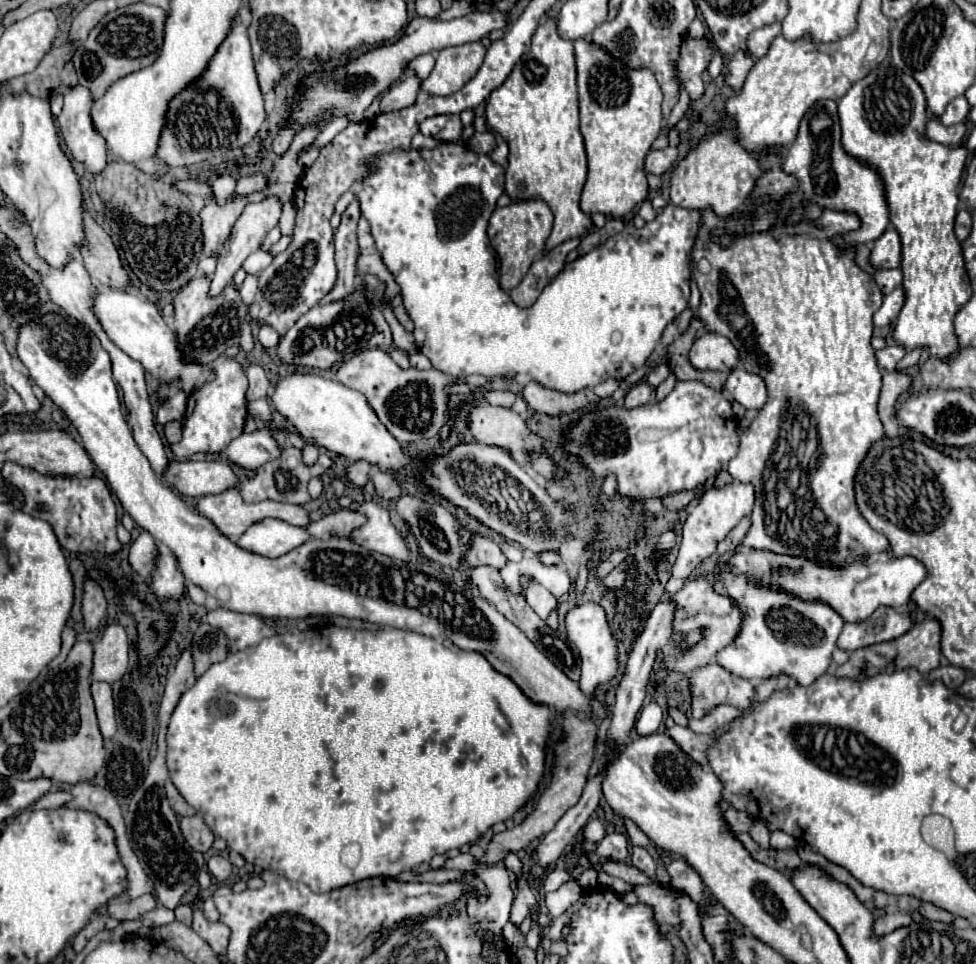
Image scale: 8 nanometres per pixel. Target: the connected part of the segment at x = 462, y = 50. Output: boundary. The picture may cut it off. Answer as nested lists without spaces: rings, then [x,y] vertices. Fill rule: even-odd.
[[[469,42],[441,50],[433,72],[421,82],[421,90],[431,96],[455,94],[477,74],[483,58],[485,46],[481,42]]]

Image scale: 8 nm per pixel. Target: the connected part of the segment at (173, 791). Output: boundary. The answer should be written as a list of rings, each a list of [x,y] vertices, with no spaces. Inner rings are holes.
[[[171,780],[165,784],[165,790],[167,790],[167,800],[169,800],[171,808],[173,808],[179,816],[193,816],[193,814],[195,814],[195,810],[185,802],[185,798],[177,792],[177,788],[173,786]]]

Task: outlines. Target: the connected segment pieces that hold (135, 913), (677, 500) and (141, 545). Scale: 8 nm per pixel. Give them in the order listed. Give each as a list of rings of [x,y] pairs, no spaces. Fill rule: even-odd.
[[[123,892],[107,902],[107,912],[117,920],[135,920],[143,912],[149,912],[155,908],[155,898],[151,894],[139,896],[137,900],[129,900],[129,896]]]
[[[697,488],[697,490],[693,490],[693,492],[681,492],[681,494],[675,494],[673,498],[665,498],[665,506],[667,508],[671,508],[671,510],[681,510],[683,506],[687,506],[697,494],[701,492],[701,488]]]
[[[143,530],[139,534],[139,538],[135,538],[131,542],[131,548],[129,548],[127,560],[129,560],[131,568],[137,574],[141,574],[143,578],[149,578],[149,570],[153,570],[153,546],[157,546],[153,536]]]

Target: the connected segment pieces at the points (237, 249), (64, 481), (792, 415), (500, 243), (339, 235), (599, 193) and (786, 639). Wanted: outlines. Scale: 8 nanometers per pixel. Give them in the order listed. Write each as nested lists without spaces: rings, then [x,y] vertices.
[[[271,196],[259,204],[247,204],[245,206],[241,218],[233,226],[233,234],[229,236],[229,242],[225,242],[225,246],[221,250],[221,258],[217,260],[217,268],[215,268],[211,286],[209,286],[209,296],[219,296],[227,286],[233,284],[233,278],[235,278],[237,270],[243,266],[245,258],[261,248],[267,232],[279,222],[279,216],[281,216],[281,202],[275,196]]]
[[[5,462],[5,466],[1,468],[1,476],[25,494],[23,512],[51,524],[61,548],[67,548],[71,552],[95,550],[103,554],[113,554],[121,548],[121,542],[115,534],[119,522],[115,502],[103,478],[55,478],[37,474],[35,470],[17,466],[13,462]]]
[[[823,210],[823,216],[815,220],[821,228],[815,228],[811,220],[789,226],[781,218],[781,226],[769,232],[739,238],[727,248],[713,244],[711,228],[723,226],[727,232],[743,232],[749,226],[745,220],[737,220],[737,216],[721,222],[713,214],[703,214],[703,226],[691,260],[697,264],[701,258],[707,258],[711,264],[709,274],[693,268],[701,292],[697,318],[709,332],[729,338],[739,350],[741,366],[761,376],[769,390],[769,400],[757,420],[747,430],[739,430],[739,454],[727,466],[735,480],[755,486],[753,526],[743,544],[751,550],[801,556],[827,568],[845,568],[859,558],[889,552],[889,540],[867,524],[855,502],[855,474],[871,446],[885,436],[877,414],[881,372],[871,348],[871,318],[879,310],[883,294],[871,274],[853,262],[853,252],[839,252],[831,242],[835,234],[857,230],[859,218],[855,214]]]
[[[525,200],[517,204],[509,204],[505,208],[495,208],[491,220],[489,220],[489,238],[491,246],[497,252],[499,258],[499,286],[501,290],[509,292],[513,290],[523,276],[527,274],[529,266],[543,256],[545,240],[551,234],[553,226],[553,212],[543,200]]]
[[[355,198],[341,216],[341,226],[335,232],[335,262],[337,262],[337,282],[321,298],[319,304],[329,304],[333,300],[347,298],[355,288],[355,264],[359,258],[357,246],[357,222],[361,218],[359,200]]]
[[[577,40],[573,42],[573,48],[577,64],[581,136],[589,166],[581,196],[581,210],[585,214],[601,212],[611,218],[621,218],[649,194],[643,164],[653,140],[661,132],[663,92],[649,70],[619,66],[593,42]]]
[[[727,562],[715,566],[713,590],[735,600],[743,614],[743,624],[735,636],[735,646],[725,646],[717,654],[717,664],[735,676],[747,680],[765,680],[773,674],[789,674],[801,686],[809,686],[817,676],[825,674],[831,664],[831,654],[843,628],[843,618],[819,600],[801,600],[791,592],[775,586],[759,586],[747,574],[735,574]]]

